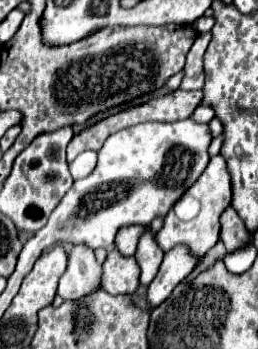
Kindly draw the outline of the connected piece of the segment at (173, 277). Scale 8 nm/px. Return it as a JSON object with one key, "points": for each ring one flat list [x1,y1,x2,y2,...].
{"points":[[176,246,168,250,164,254,164,262,156,278,148,286,148,292,146,292,148,306,150,308,160,306,172,294,172,290,192,272,196,262,198,258,194,258,186,246]]}

